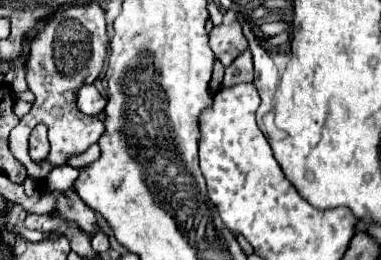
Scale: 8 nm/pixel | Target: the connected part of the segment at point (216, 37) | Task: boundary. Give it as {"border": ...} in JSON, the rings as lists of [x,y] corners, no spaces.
{"border":[[[239,21],[213,27],[209,33],[209,47],[213,49],[215,59],[221,61],[223,67],[229,67],[233,59],[247,49],[247,39],[241,33]]]}

